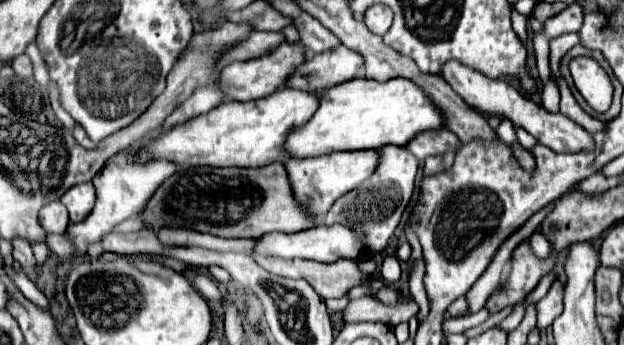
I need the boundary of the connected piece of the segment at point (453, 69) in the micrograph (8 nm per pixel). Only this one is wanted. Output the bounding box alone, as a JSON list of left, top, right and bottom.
[441,60,593,152]

